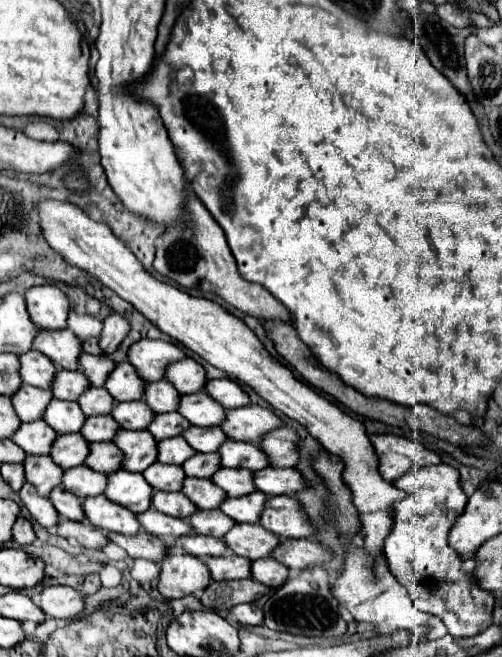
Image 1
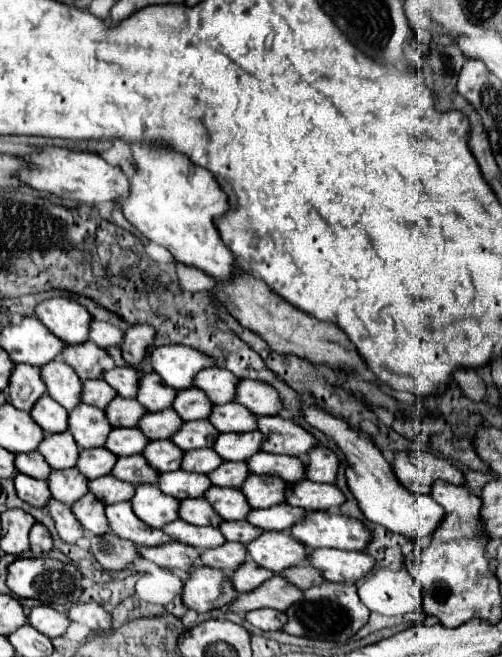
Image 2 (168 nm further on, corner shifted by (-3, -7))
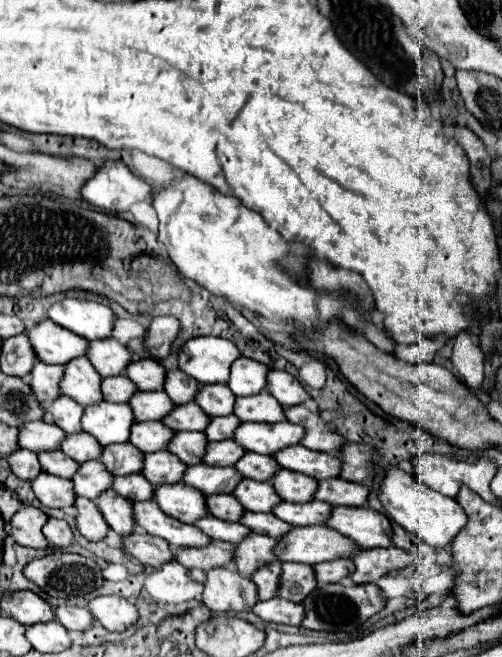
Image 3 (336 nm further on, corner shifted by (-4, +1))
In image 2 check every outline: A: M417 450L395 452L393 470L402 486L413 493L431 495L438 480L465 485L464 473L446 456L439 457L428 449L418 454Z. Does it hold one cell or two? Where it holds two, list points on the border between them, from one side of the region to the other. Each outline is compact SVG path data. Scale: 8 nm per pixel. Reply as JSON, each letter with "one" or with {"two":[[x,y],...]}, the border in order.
{"A":"one"}

